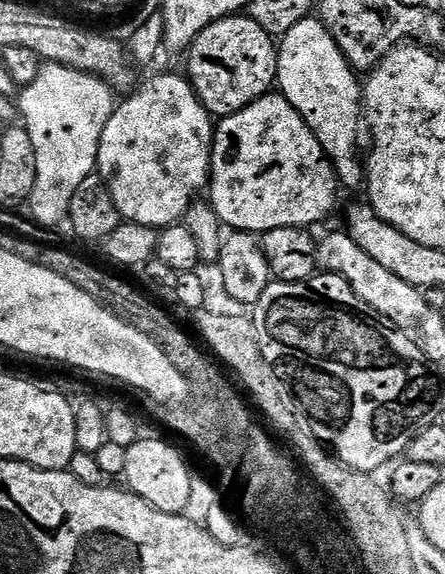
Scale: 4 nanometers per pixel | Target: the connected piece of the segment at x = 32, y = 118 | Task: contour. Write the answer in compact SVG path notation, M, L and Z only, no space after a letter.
M45 64L34 83L23 86L18 93L18 113L22 124L30 135L30 143L34 143L34 159L38 159L38 179L34 183L34 191L30 198L32 213L40 225L56 225L67 218L70 199L74 199L74 191L78 191L83 181L97 172L96 160L98 147L102 139L102 131L106 131L106 123L110 123L112 110L118 101L114 90L107 81L101 81L93 73L80 73L65 65Z

